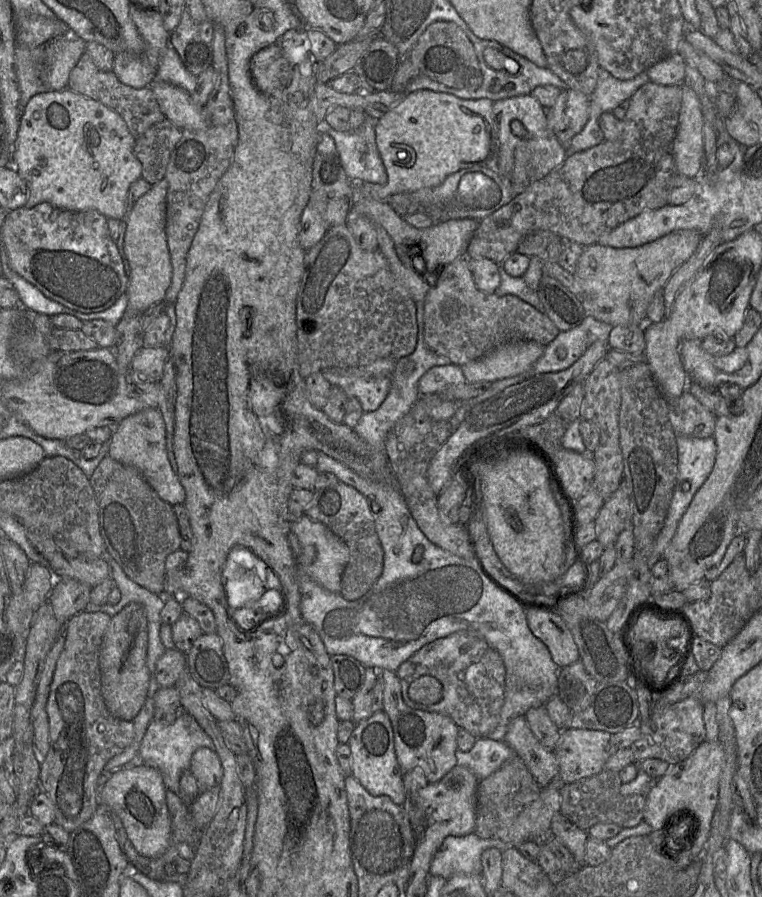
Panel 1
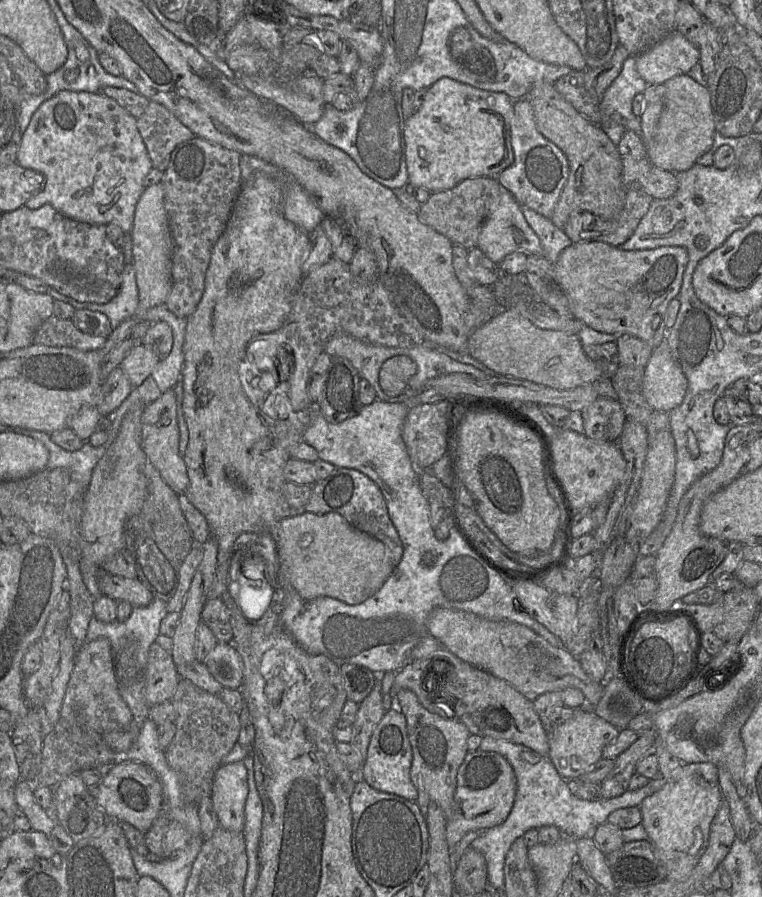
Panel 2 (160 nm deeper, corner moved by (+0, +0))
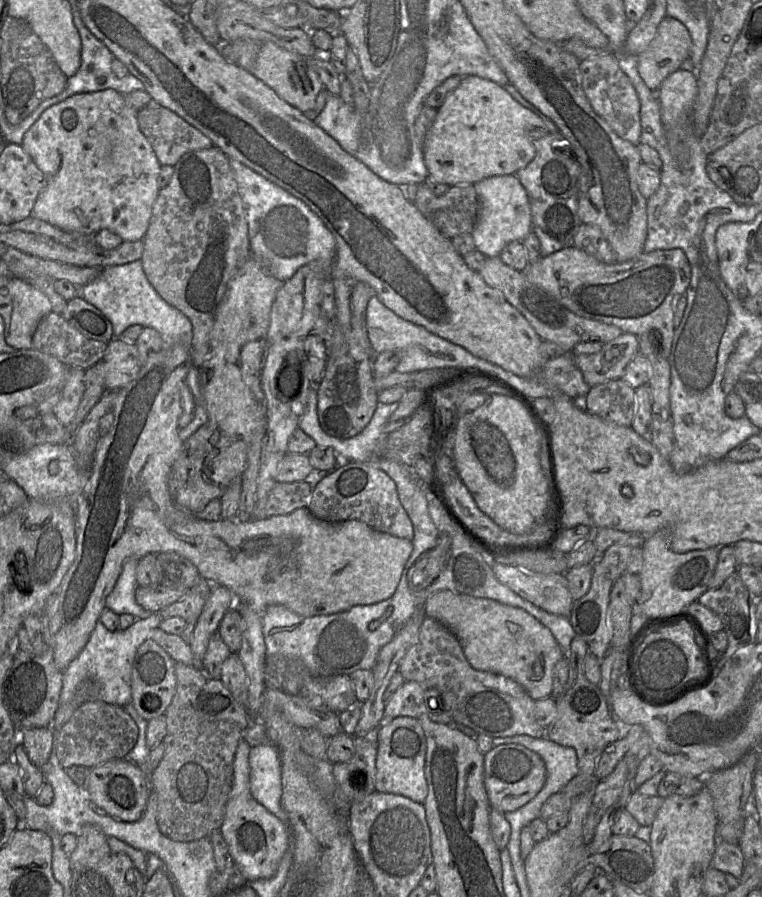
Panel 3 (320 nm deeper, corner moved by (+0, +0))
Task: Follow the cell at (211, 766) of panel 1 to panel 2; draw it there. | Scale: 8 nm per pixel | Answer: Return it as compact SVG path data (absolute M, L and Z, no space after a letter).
M244 762L220 765L213 777L211 800L221 827L243 832L247 795L247 769Z

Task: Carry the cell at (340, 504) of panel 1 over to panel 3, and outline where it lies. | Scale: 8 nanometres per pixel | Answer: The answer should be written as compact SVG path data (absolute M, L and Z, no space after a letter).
M349 462L329 472L316 472L315 478L304 481L313 485L307 508L315 517L329 522L360 520L377 531L413 539L413 524L399 500L395 482L375 464Z

